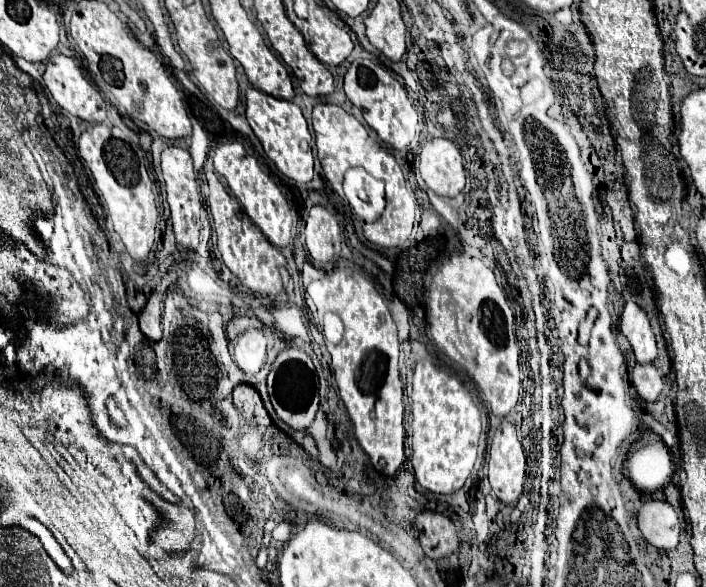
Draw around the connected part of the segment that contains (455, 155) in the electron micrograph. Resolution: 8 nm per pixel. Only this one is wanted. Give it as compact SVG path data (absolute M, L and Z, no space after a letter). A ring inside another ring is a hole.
M433 138L421 148L419 172L439 196L453 198L465 188L465 168L459 148L447 138Z

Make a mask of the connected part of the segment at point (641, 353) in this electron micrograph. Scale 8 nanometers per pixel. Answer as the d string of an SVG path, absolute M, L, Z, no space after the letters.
M627 302L621 314L621 332L627 336L637 362L653 362L657 356L655 334L649 326L647 314L635 304Z

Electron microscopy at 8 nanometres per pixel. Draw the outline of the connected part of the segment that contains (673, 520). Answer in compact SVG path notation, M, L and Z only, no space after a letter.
M653 500L641 506L639 530L645 540L659 550L673 550L679 544L679 518L669 502Z

